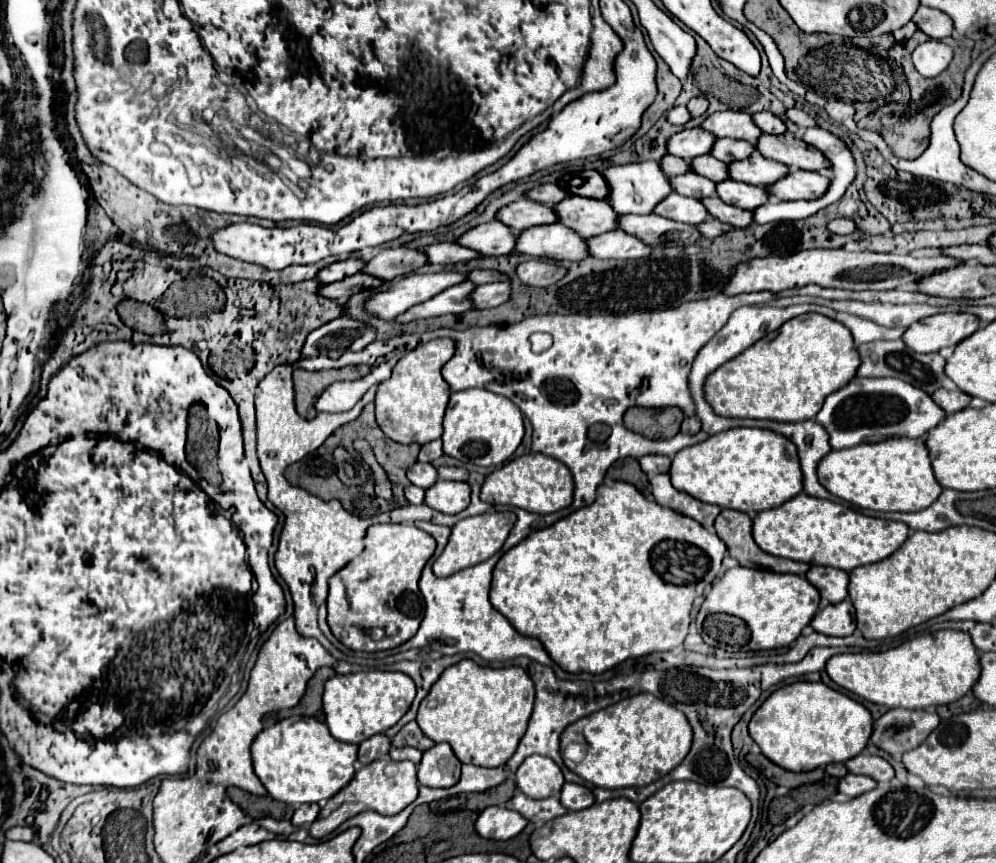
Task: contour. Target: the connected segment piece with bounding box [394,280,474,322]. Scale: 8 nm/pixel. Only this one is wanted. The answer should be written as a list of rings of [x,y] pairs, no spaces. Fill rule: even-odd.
[[[462,282],[456,286],[446,288],[444,292],[436,294],[434,298],[412,306],[404,314],[396,316],[394,322],[412,322],[412,320],[422,320],[422,318],[432,318],[432,316],[442,316],[442,314],[462,314],[466,310],[472,310],[468,304],[468,292],[472,292],[474,284]]]

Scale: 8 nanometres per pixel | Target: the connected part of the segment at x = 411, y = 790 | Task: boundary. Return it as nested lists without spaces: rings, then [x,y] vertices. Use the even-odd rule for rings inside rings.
[[[380,758],[374,760],[368,766],[362,766],[356,774],[354,780],[350,780],[346,784],[346,788],[342,788],[338,794],[332,796],[332,800],[328,800],[324,804],[324,808],[320,808],[318,818],[312,822],[310,826],[310,836],[312,838],[324,838],[330,832],[334,832],[344,820],[364,812],[364,810],[374,810],[378,814],[398,814],[402,808],[406,808],[410,802],[414,802],[418,796],[418,780],[416,780],[416,766],[408,760],[404,762],[394,762],[388,758]]]

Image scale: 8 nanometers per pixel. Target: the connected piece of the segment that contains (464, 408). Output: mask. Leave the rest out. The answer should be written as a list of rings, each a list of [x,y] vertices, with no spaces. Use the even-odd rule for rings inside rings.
[[[460,390],[450,396],[446,416],[442,448],[444,454],[470,462],[476,466],[498,466],[504,464],[520,446],[524,436],[524,416],[512,404],[512,400],[498,396],[488,390]]]

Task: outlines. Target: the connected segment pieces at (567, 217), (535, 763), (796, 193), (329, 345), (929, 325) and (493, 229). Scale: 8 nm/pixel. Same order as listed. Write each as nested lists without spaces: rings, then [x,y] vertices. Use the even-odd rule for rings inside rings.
[[[566,196],[554,206],[554,214],[560,224],[574,230],[582,238],[616,230],[618,218],[618,214],[614,214],[604,200],[588,200],[582,196]]]
[[[538,754],[528,756],[516,770],[516,788],[522,790],[528,798],[548,798],[558,794],[564,784],[560,768]]]
[[[796,170],[766,186],[766,190],[772,198],[778,200],[814,200],[826,192],[828,182],[830,180],[824,172]]]
[[[334,318],[306,336],[300,358],[316,358],[320,354],[336,358],[344,352],[358,352],[366,348],[374,340],[374,336],[374,330],[368,328],[364,322]]]
[[[948,312],[922,318],[906,328],[902,342],[920,354],[938,352],[944,346],[956,346],[978,330],[978,318],[962,312]]]
[[[494,220],[470,228],[460,238],[456,238],[456,244],[472,248],[482,256],[504,256],[510,254],[514,248],[514,234],[510,232],[508,226]]]

